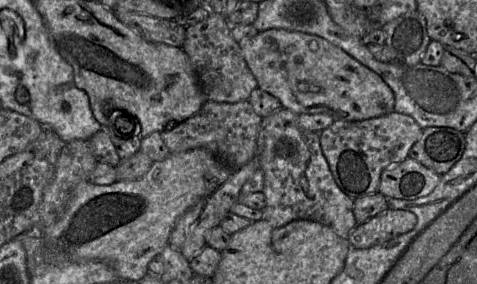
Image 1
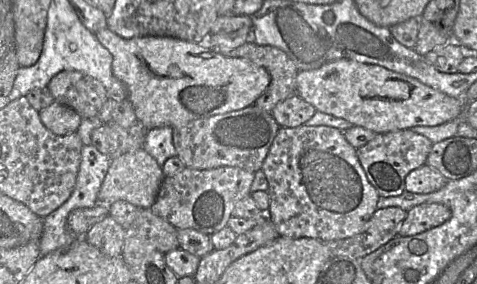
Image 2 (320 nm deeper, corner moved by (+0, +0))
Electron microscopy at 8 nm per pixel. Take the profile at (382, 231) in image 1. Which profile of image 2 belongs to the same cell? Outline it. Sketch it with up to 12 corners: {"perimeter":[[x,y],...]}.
{"perimeter":[[423,203],[407,211],[398,236],[445,223],[449,207]]}

